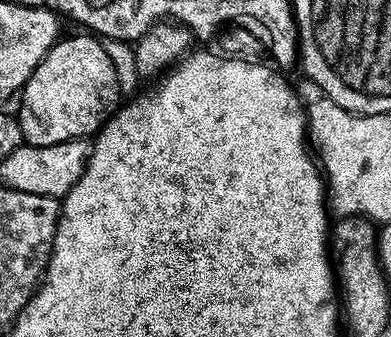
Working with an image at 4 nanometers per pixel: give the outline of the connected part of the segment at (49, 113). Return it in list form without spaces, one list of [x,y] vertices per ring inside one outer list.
[[[80,34],[84,35],[72,35],[56,42],[19,92],[18,118],[27,146],[49,147],[71,139],[88,139],[121,106],[120,75],[115,61],[95,34]]]

